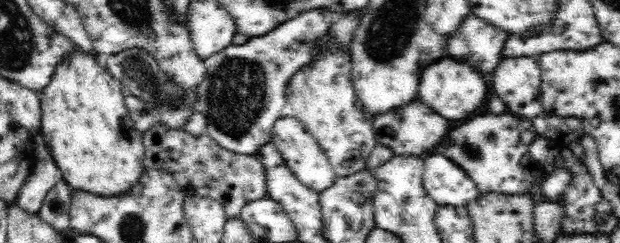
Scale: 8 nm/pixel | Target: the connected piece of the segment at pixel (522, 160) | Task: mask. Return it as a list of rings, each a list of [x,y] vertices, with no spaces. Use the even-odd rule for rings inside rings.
[[[510,112],[498,116],[474,116],[462,126],[450,130],[450,134],[446,134],[446,138],[434,150],[446,154],[446,158],[462,167],[476,183],[480,195],[528,194],[529,188],[546,175],[543,165],[530,157],[529,146],[521,140],[519,120]]]

